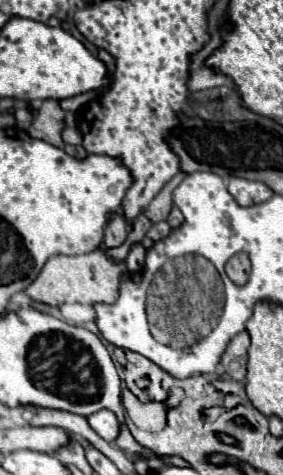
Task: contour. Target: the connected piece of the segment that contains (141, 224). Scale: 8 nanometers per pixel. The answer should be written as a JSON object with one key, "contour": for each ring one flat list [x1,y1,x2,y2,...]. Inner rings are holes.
{"contour":[[139,215,139,217,133,221,133,225,131,225,131,231,129,231,129,241,127,241,127,245,141,241,141,239,143,239,143,235,147,233,147,229,149,229,149,227,151,227,151,221,149,221,145,215]]}

